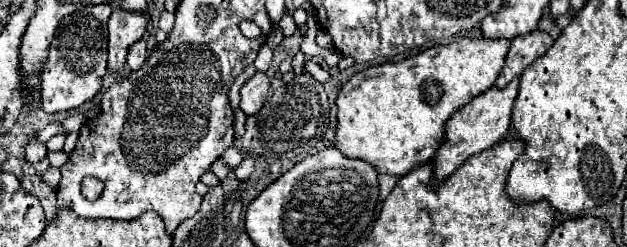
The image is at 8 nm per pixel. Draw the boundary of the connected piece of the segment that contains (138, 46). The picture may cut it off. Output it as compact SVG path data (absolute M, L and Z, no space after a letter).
M140 39L140 41L136 41L130 49L128 49L128 67L132 69L132 71L136 71L136 69L140 69L142 67L142 63L146 61L146 55L148 55L148 49L146 49L146 41L144 39Z

